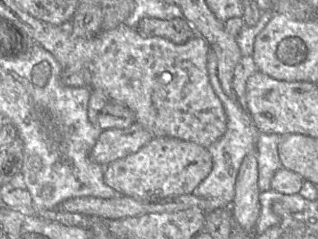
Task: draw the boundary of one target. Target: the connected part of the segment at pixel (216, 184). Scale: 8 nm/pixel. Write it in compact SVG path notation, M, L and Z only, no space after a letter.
M212 49L207 54L207 71L210 84L223 104L227 116L227 128L223 136L208 147L212 156L212 169L207 177L198 185L192 194L205 198L210 202L210 210L230 207L235 195L237 174L245 156L251 151L257 151L259 131L253 123L250 114L242 109L237 101L232 100L222 90L217 73L217 56Z

